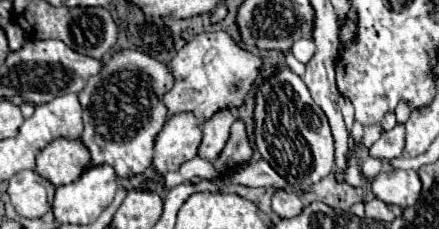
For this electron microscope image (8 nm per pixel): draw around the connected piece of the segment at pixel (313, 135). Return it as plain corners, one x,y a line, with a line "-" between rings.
289,68
277,72
259,88
255,122
255,144
261,156
291,186
309,188
333,170
333,136
327,116
313,102
303,80

